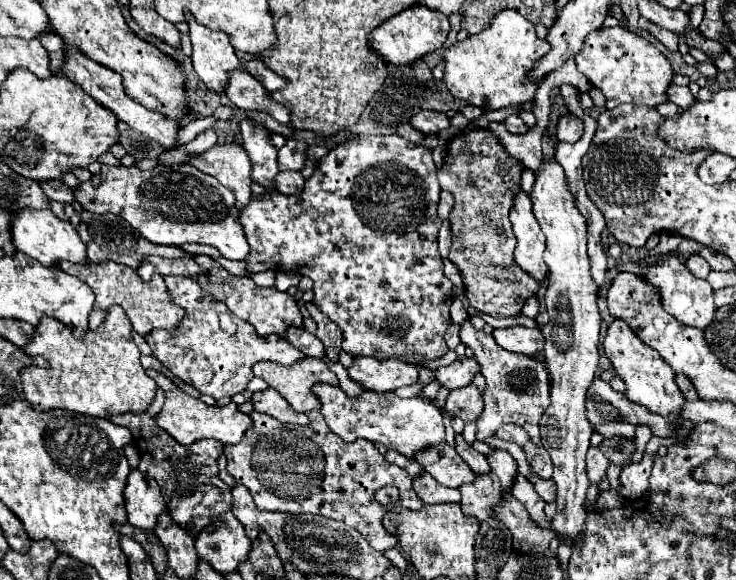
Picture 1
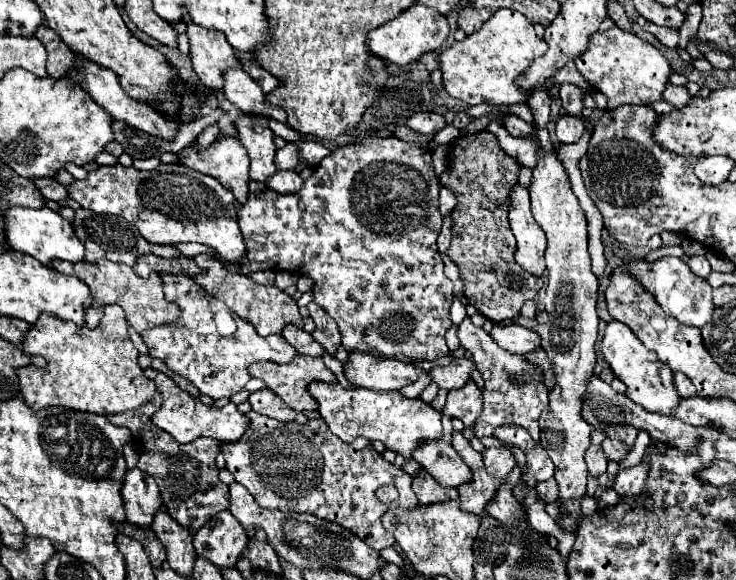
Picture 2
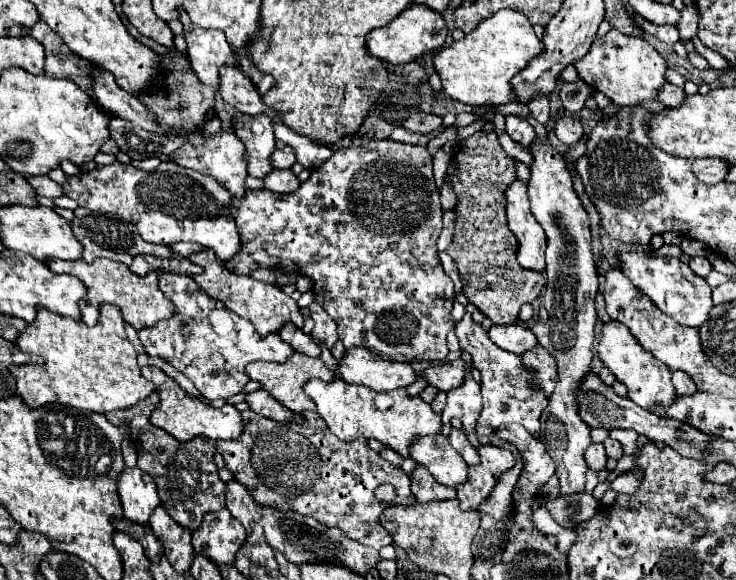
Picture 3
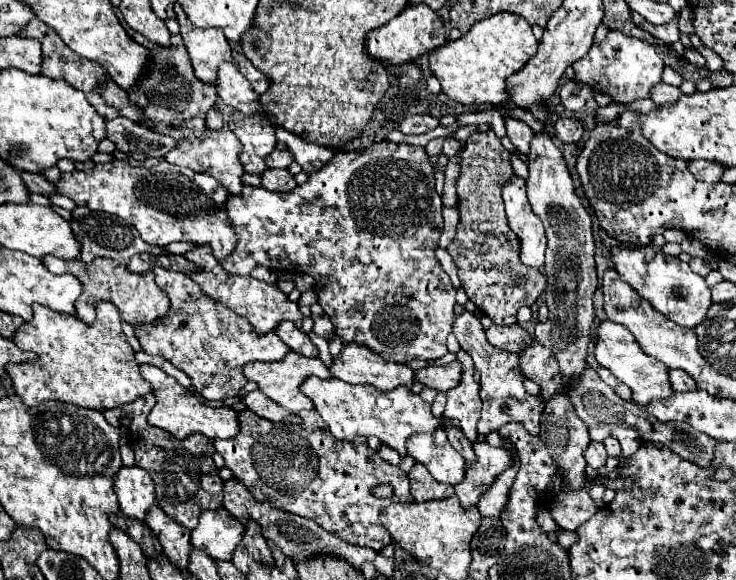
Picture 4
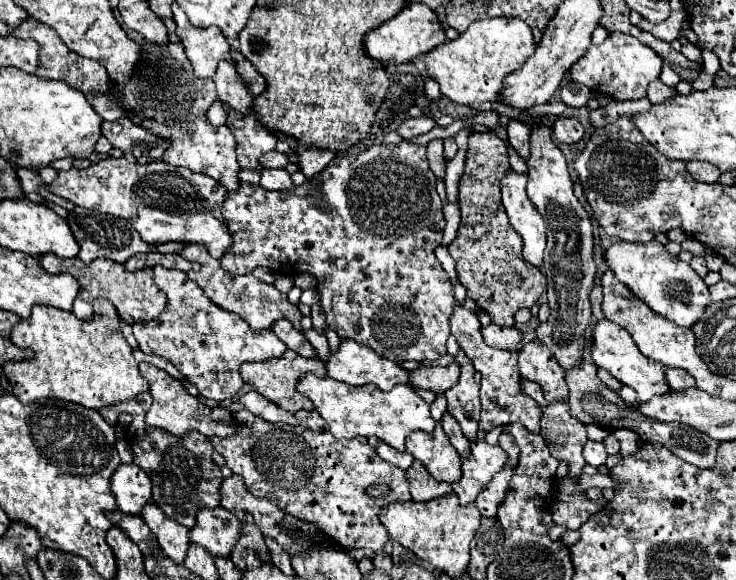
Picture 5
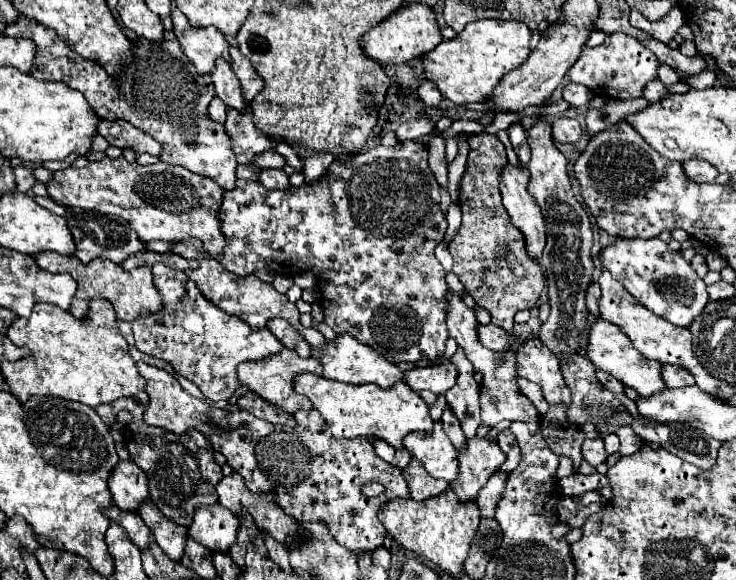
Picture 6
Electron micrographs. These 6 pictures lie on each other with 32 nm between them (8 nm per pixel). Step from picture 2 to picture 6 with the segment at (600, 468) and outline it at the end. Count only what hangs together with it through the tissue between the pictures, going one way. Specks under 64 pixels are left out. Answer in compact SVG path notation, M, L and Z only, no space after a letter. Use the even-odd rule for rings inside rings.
M590 438L582 444L582 456L592 466L598 466L598 464L606 462L606 458L608 458L608 454L604 450L604 442L602 440L590 440Z

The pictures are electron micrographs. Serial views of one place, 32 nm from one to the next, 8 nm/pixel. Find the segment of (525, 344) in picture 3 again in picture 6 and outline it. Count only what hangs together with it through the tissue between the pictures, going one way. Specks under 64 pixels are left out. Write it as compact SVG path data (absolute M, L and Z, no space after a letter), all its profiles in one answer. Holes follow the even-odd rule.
M494 324L480 326L478 334L480 334L480 340L482 340L482 344L486 348L492 348L492 350L516 350L516 336L512 332L500 330Z

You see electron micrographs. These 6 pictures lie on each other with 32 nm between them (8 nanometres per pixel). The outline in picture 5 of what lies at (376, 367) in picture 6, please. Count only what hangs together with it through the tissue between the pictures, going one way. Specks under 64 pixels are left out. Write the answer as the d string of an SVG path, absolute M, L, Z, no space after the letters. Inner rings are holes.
M354 340L340 342L340 350L330 354L326 370L330 378L354 386L374 384L380 390L392 390L396 384L410 384L410 370Z

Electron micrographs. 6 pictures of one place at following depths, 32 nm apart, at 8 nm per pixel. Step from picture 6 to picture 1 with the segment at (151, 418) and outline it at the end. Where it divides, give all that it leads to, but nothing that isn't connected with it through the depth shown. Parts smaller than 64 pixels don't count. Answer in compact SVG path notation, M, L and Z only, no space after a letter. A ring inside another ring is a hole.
M146 370L146 374L152 376L156 380L158 388L162 388L166 394L166 404L160 410L156 422L160 428L164 428L180 444L188 446L190 442L196 442L202 438L214 438L214 440L222 442L224 446L230 446L230 444L238 444L242 440L244 432L250 428L252 418L248 414L242 414L234 402L230 402L226 406L208 406L202 400L192 398L184 390L174 386L174 382L170 378L166 378L164 374L160 374L156 370Z

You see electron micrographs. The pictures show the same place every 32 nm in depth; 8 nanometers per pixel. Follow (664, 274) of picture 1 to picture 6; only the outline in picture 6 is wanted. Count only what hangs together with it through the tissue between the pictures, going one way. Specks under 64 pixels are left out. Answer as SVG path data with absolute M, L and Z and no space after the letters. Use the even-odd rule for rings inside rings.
M652 238L652 240L616 240L614 246L608 246L600 252L600 260L604 268L648 310L656 316L676 324L676 326L690 326L698 314L702 314L704 306L708 304L708 290L702 278L694 274L692 266L682 258L680 252L670 252L666 242Z

